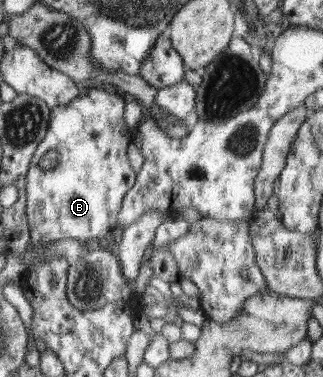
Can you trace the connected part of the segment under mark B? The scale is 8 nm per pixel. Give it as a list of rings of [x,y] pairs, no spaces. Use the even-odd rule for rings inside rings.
[[[94,85],[84,95],[80,95],[74,101],[63,104],[51,109],[49,115],[49,124],[47,127],[47,133],[42,139],[42,142],[38,145],[34,155],[32,156],[29,170],[26,176],[26,191],[27,191],[27,222],[29,223],[29,234],[31,237],[31,243],[48,243],[59,241],[62,239],[78,240],[78,241],[90,241],[90,239],[99,239],[105,243],[110,233],[118,227],[119,211],[122,210],[123,199],[127,193],[134,187],[134,181],[136,181],[136,173],[132,171],[130,160],[128,159],[128,149],[130,147],[130,141],[126,132],[126,123],[124,123],[124,102],[125,98],[118,97],[118,93],[106,93],[106,87],[102,85]],[[48,151],[58,151],[59,161],[57,161],[57,167],[53,169],[41,169],[39,166],[39,159],[48,153]]]

